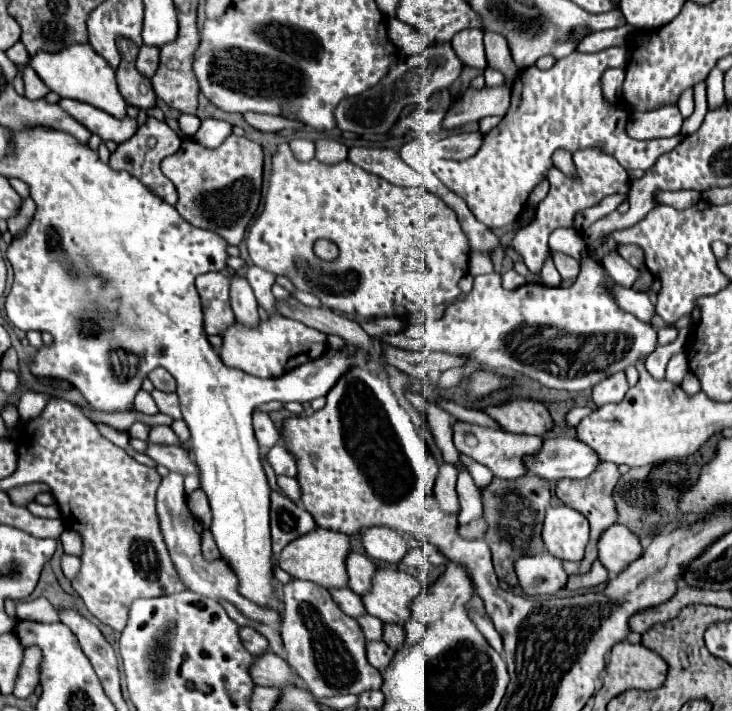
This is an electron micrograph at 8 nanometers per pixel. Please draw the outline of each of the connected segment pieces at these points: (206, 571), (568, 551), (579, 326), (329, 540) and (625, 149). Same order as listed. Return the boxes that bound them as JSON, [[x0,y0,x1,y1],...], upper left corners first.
[[156,473,280,625],[544,507,590,561],[420,257,658,391],[278,527,350,589],[432,46,682,229]]

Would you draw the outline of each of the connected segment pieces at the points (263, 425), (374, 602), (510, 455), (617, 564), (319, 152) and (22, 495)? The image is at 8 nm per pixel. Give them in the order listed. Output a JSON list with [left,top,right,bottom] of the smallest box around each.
[[252,409,280,447],[362,569,422,625],[454,421,542,481],[598,523,642,573],[316,139,348,163],[8,483,50,507]]

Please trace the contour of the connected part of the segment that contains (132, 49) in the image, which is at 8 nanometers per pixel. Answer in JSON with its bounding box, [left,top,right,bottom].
[116,39,156,109]

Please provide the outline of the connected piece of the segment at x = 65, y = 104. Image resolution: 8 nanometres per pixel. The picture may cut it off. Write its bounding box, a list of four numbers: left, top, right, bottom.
[58,99,136,143]

